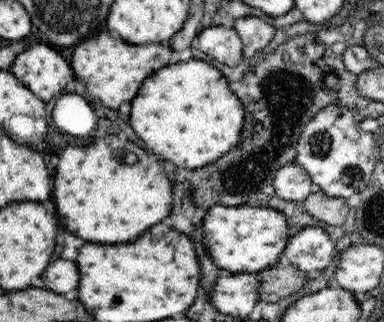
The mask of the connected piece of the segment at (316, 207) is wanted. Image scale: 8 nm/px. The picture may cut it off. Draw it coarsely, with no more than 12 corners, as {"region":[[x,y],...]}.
{"region":[[309,194],[298,206],[316,220],[341,226],[346,198]]}

